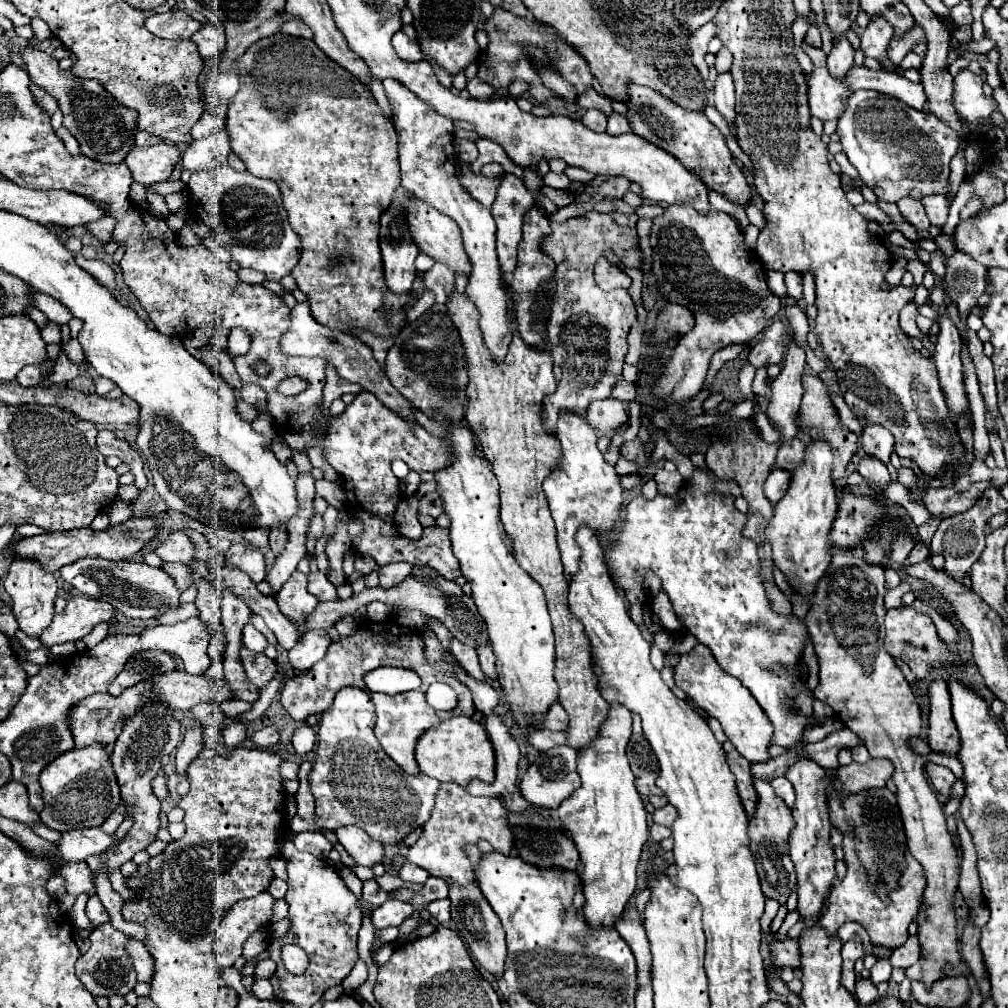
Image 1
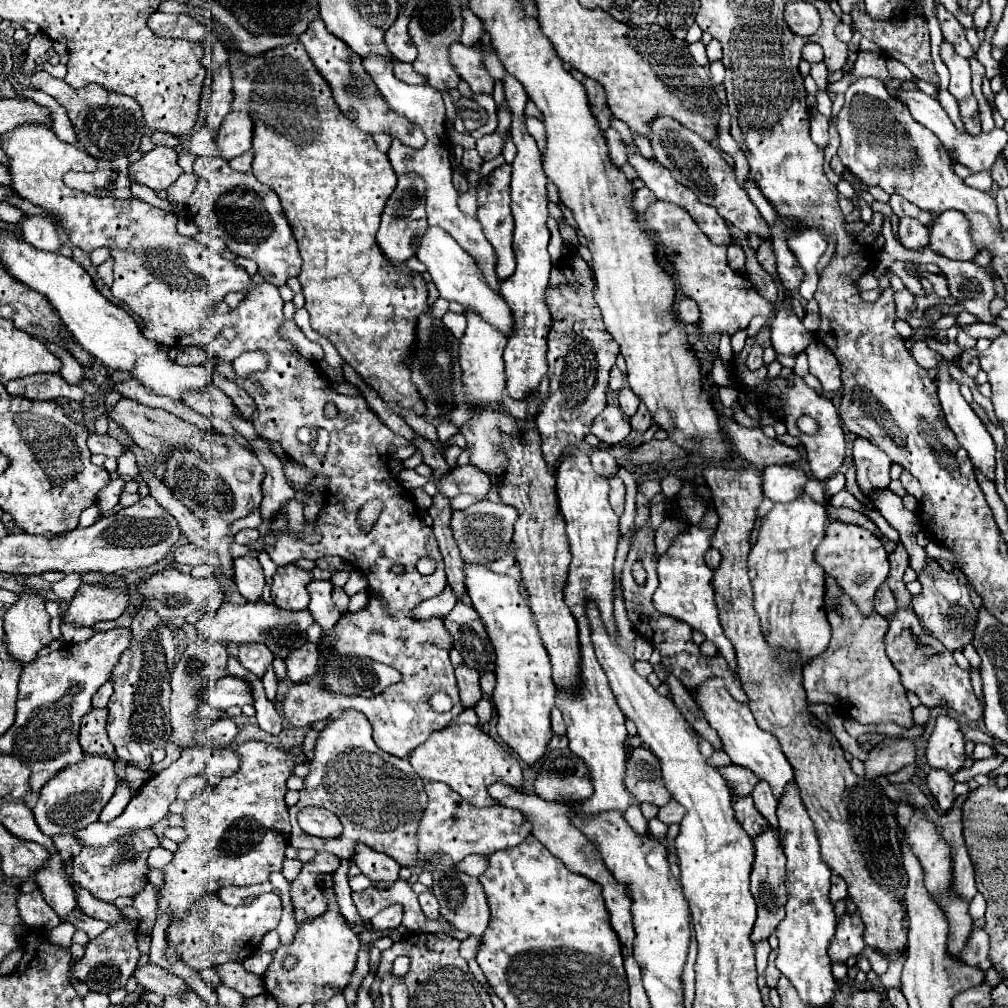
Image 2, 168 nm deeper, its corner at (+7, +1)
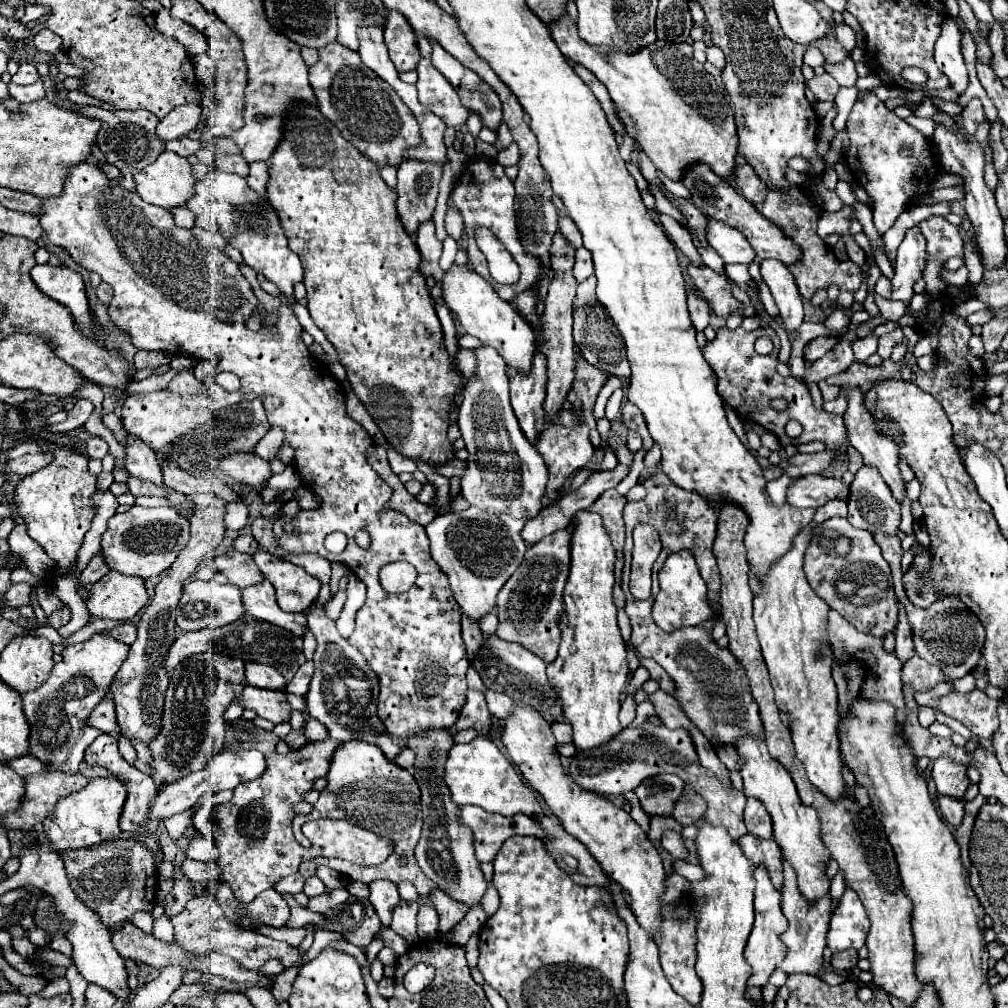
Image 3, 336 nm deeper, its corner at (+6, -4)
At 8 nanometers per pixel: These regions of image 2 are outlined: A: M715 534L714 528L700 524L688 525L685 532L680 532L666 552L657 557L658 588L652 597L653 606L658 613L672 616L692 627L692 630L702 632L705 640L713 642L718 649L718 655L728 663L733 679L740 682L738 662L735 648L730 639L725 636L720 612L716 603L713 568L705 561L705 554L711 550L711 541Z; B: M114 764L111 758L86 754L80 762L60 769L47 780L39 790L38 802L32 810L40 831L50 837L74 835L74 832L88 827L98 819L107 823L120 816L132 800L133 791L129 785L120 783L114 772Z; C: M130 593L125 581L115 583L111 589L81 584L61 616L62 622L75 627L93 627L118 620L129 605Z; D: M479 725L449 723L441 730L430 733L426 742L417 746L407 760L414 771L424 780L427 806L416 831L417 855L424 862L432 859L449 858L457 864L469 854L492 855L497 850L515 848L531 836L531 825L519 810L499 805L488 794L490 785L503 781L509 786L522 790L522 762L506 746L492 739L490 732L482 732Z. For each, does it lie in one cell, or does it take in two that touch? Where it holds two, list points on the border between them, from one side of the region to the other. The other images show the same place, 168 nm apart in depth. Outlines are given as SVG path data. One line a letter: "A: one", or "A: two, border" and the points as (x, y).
A: one
B: two, border (121, 783), (103, 806), (99, 813), (99, 818)
C: one
D: two, border (424, 782), (427, 780), (441, 781), (473, 805), (498, 805)

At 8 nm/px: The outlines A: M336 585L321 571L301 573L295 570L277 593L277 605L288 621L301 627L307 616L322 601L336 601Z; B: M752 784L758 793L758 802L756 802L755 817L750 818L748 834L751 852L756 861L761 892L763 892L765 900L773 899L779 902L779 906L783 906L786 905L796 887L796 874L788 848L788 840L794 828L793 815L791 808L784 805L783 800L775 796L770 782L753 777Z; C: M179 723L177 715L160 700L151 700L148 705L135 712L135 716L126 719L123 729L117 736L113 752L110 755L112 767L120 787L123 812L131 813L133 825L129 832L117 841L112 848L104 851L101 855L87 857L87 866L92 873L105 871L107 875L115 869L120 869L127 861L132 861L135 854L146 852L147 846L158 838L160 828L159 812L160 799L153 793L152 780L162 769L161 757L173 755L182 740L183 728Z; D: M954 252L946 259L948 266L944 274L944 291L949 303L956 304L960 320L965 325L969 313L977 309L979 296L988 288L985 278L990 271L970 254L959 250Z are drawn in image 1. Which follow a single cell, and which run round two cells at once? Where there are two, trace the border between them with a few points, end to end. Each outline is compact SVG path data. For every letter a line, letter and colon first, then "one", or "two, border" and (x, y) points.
A: two, border (308, 574), (307, 589), (320, 601)
B: one
C: one
D: one

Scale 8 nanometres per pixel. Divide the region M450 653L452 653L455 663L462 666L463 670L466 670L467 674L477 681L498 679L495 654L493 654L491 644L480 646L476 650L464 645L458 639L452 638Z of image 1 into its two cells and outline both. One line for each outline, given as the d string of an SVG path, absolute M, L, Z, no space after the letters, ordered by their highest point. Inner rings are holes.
M452 638L450 653L452 653L455 663L462 666L463 670L470 674L470 677L477 679L477 681L484 681L486 679L485 674L481 670L476 649L472 649L471 646L464 645L458 639Z
M490 645L480 646L476 650L479 656L481 670L485 674L486 679L498 679L496 671L495 654L493 654L493 649Z

